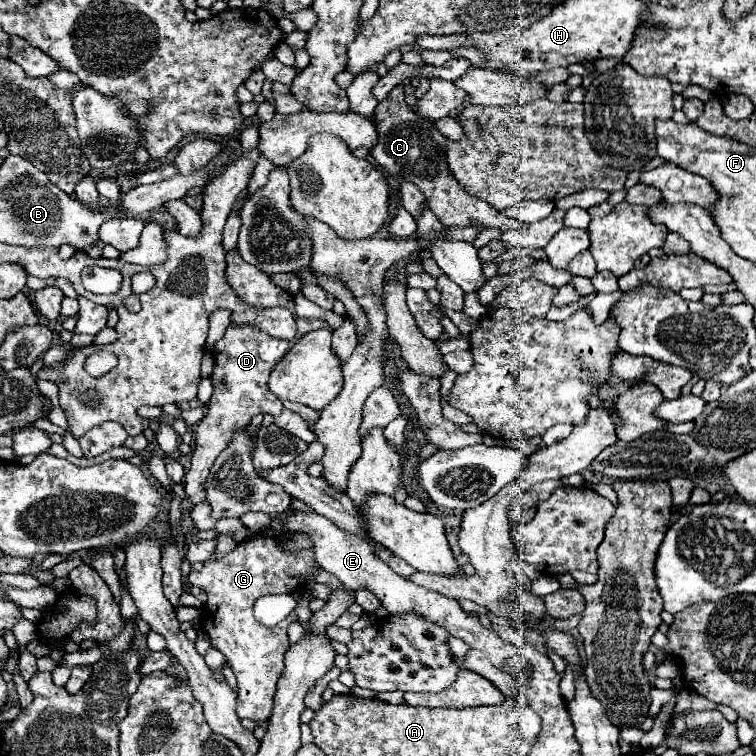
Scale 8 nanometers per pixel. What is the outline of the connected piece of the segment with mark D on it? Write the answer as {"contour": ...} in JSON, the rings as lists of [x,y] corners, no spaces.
{"contour":[[[297,317],[295,321],[297,321],[297,337],[293,341],[269,337],[269,335],[261,333],[257,327],[237,327],[237,325],[233,325],[225,331],[223,339],[215,343],[215,351],[213,351],[215,369],[213,369],[213,375],[211,375],[215,391],[213,391],[213,397],[209,401],[207,415],[197,423],[197,429],[195,429],[195,449],[193,449],[193,455],[191,455],[191,467],[185,475],[185,493],[191,499],[191,503],[185,505],[187,509],[193,509],[195,503],[205,501],[203,483],[205,483],[209,471],[211,471],[213,461],[231,443],[231,437],[239,429],[249,425],[253,415],[269,413],[279,427],[301,437],[305,443],[315,441],[315,435],[309,429],[309,423],[303,421],[293,411],[285,409],[283,403],[267,387],[267,377],[269,377],[271,369],[285,357],[285,353],[297,343],[297,339],[301,339],[307,331],[327,327],[323,321],[317,321],[317,319],[299,319]]]}

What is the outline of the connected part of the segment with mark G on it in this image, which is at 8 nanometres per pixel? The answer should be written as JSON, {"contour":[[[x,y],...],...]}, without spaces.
{"contour":[[[253,535],[251,539],[245,539],[235,545],[225,557],[215,557],[211,555],[201,571],[191,571],[189,583],[195,587],[205,589],[207,593],[207,603],[203,607],[203,627],[205,633],[211,639],[211,647],[221,651],[227,661],[231,663],[231,669],[237,677],[237,715],[239,719],[251,719],[251,721],[267,721],[273,709],[273,695],[275,695],[275,685],[277,679],[283,671],[283,655],[289,647],[289,635],[281,627],[263,627],[261,623],[255,621],[253,617],[253,603],[257,597],[269,594],[292,594],[300,583],[300,589],[304,587],[307,577],[311,575],[313,567],[317,565],[315,559],[311,557],[311,549],[301,551],[299,555],[289,555],[283,551],[281,543],[273,537],[267,535]]]}

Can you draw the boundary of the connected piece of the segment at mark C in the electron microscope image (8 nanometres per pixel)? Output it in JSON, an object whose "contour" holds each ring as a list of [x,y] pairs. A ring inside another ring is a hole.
{"contour":[[[395,85],[395,89],[377,105],[375,113],[373,113],[373,121],[377,123],[377,131],[379,131],[379,143],[375,145],[375,149],[371,151],[375,163],[379,163],[383,169],[389,171],[391,177],[395,175],[401,175],[405,177],[407,181],[415,183],[419,187],[419,191],[425,195],[425,201],[429,205],[429,209],[437,215],[437,219],[445,225],[445,227],[465,227],[465,225],[479,225],[479,229],[499,229],[501,233],[505,231],[511,231],[511,229],[521,229],[521,223],[515,221],[515,219],[509,219],[507,215],[491,209],[485,201],[479,201],[475,197],[469,197],[461,185],[451,177],[449,169],[447,169],[447,163],[443,161],[445,157],[445,137],[435,129],[435,123],[433,121],[423,121],[419,115],[415,115],[411,111],[411,107],[407,105],[405,101],[405,89],[403,85]]]}

